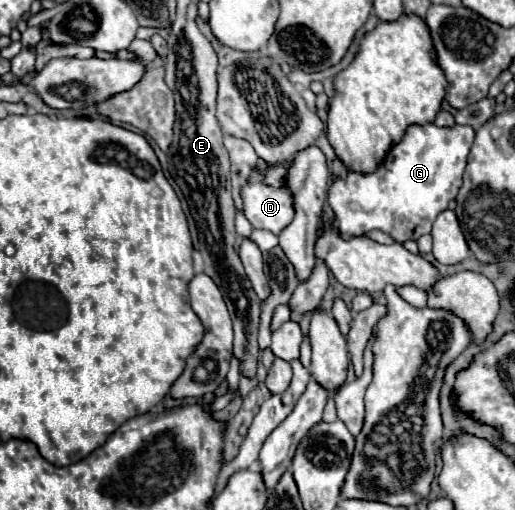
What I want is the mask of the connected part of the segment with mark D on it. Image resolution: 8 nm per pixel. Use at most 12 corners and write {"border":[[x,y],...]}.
{"border":[[291,161],[253,167],[241,187],[243,215],[253,229],[279,235],[293,221],[287,175],[281,187],[265,171]]}

